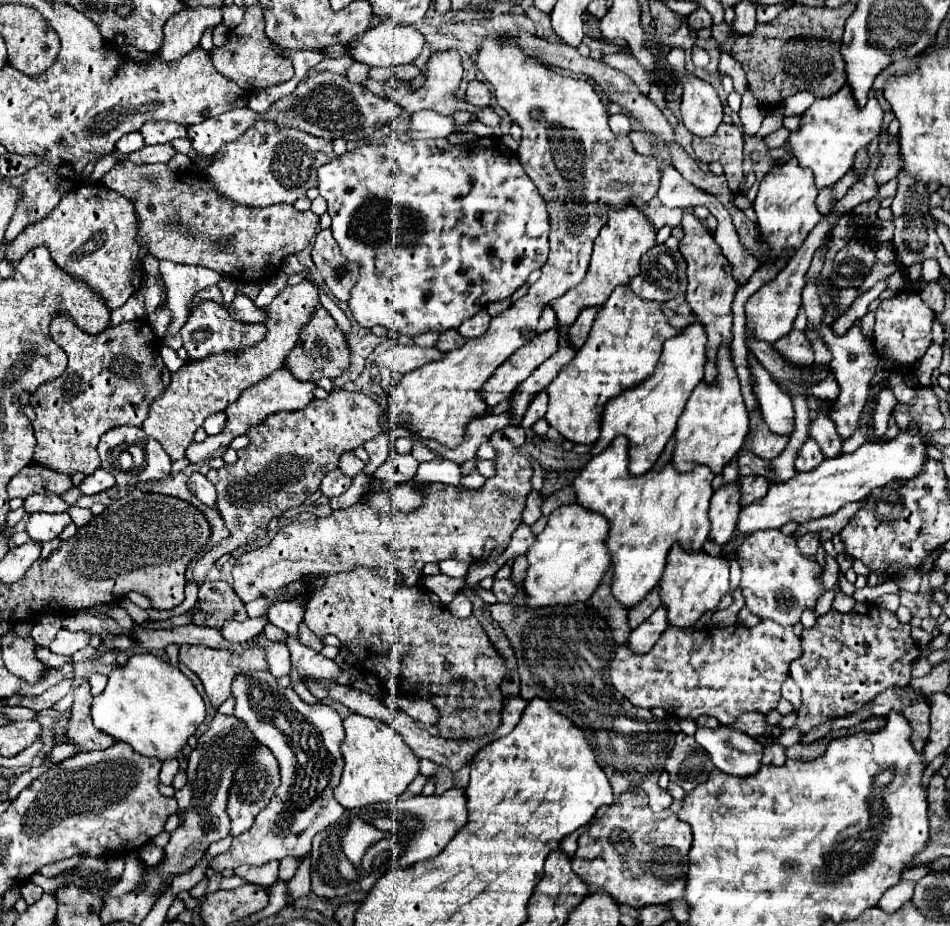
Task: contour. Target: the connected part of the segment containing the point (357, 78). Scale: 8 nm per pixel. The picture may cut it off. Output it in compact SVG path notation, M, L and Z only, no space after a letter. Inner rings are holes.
M358 61L350 67L350 73L346 69L346 75L350 75L350 81L354 81L354 83L364 83L368 79L368 73L370 73L368 65L358 65Z

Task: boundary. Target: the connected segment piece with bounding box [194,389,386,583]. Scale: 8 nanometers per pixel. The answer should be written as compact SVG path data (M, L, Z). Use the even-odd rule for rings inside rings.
M334 389L334 391L330 391L328 399L324 399L324 401L314 399L302 411L274 413L274 415L268 415L262 423L252 425L252 429L246 433L250 443L248 443L248 447L238 451L238 461L226 463L222 469L212 469L206 475L208 481L216 485L216 491L218 491L216 509L220 511L220 515L230 531L230 537L226 541L218 543L216 547L212 547L204 557L200 557L200 561L194 569L194 583L204 581L212 563L218 557L222 557L224 553L232 553L238 547L264 539L268 533L268 523L274 517L282 515L286 509L300 507L320 487L320 481L324 479L324 475L338 465L340 455L348 449L362 447L366 441L380 435L384 431L384 423L386 423L386 413L374 399L370 399L368 395L358 393L358 391Z

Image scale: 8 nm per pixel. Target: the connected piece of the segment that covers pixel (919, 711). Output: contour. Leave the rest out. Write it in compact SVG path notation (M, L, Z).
M916 699L908 709L902 711L906 715L906 719L910 721L912 725L912 743L916 749L922 749L926 739L928 739L928 733L930 733L930 723L928 723L928 713L930 713L930 705L926 699Z

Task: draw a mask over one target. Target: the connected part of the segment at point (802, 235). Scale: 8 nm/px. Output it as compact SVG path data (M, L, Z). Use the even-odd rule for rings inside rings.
M798 161L772 165L764 175L754 199L754 211L758 217L760 235L770 245L770 261L782 257L786 251L792 255L814 229L814 225L822 219L816 209L816 195L818 189L814 185L814 175L810 173L810 169L802 169Z

